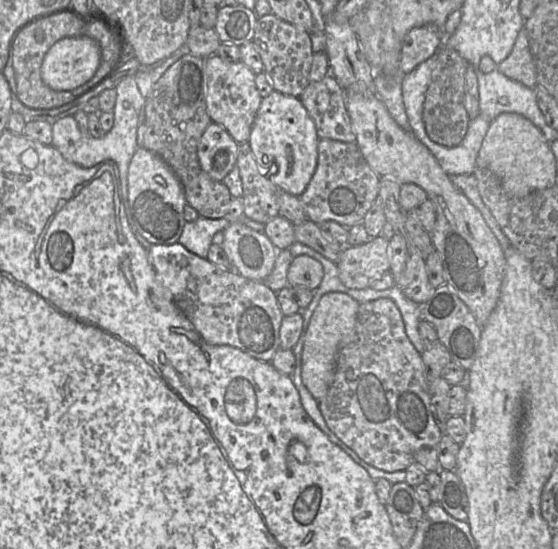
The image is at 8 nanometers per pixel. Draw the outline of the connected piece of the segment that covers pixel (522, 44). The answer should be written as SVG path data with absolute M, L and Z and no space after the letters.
M524 27L519 31L511 53L498 65L497 69L506 77L528 88L537 88L536 66Z

